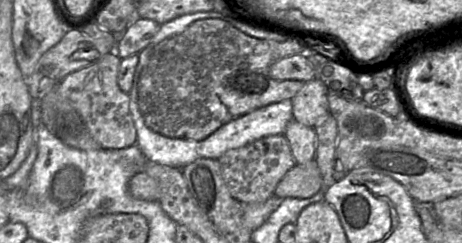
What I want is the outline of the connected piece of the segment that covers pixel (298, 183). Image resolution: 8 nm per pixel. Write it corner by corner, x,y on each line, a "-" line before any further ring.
315,161
296,165
277,185
274,196
278,198
311,198
324,189
320,169

